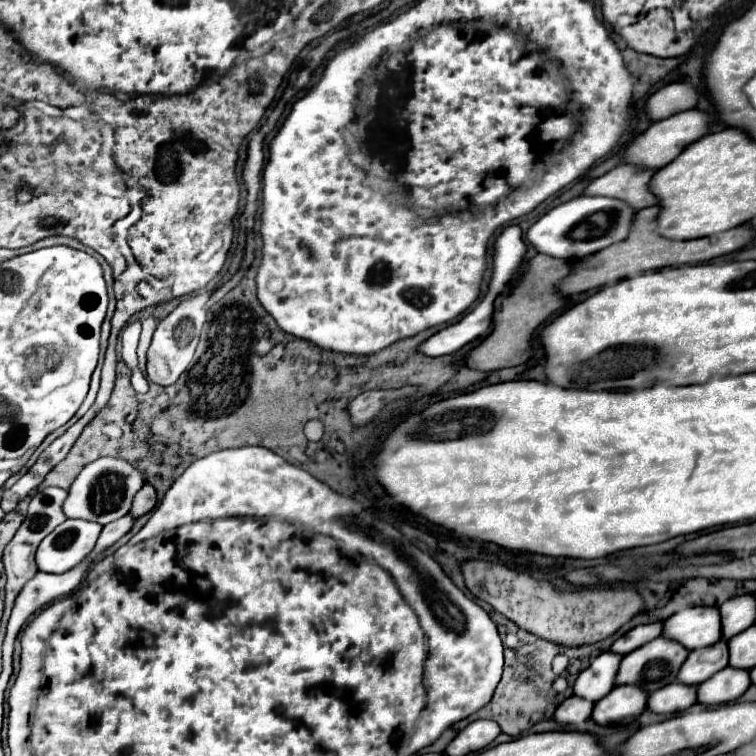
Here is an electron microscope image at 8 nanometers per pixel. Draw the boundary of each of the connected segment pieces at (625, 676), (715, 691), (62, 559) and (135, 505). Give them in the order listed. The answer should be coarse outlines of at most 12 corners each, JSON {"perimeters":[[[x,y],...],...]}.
{"perimeters":[[[666,637],[622,657],[614,685],[676,681],[688,651]],[[726,667],[698,687],[698,703],[736,701],[750,687],[744,669]],[[66,519],[36,549],[42,573],[66,573],[96,545],[102,525]],[[148,483],[136,493],[130,515],[142,517],[156,505]]]}

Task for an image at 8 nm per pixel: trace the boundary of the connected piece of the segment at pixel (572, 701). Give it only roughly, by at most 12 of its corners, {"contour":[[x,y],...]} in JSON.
{"contour":[[568,697],[554,721],[576,725],[592,715],[594,703]]}

